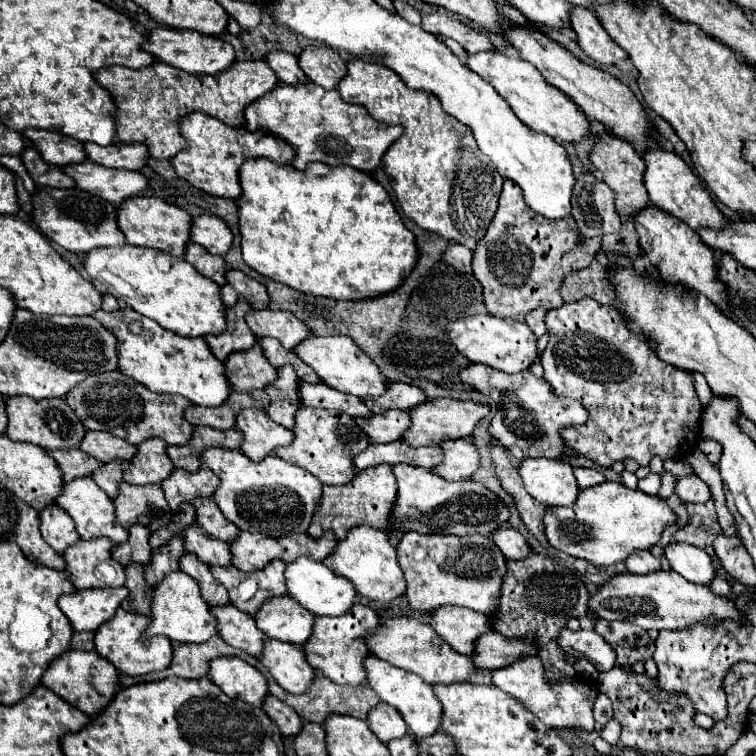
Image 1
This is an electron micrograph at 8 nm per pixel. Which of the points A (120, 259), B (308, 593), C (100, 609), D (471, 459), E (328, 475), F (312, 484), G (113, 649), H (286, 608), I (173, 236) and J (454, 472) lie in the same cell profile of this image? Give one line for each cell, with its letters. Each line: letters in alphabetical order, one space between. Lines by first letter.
A
B
C
D J
E
F
G
H
I

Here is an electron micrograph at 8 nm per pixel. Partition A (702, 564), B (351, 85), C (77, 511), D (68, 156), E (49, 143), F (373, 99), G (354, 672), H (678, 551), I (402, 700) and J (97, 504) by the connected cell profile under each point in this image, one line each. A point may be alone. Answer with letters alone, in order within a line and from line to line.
A H
B F
C J
D E
G
I

